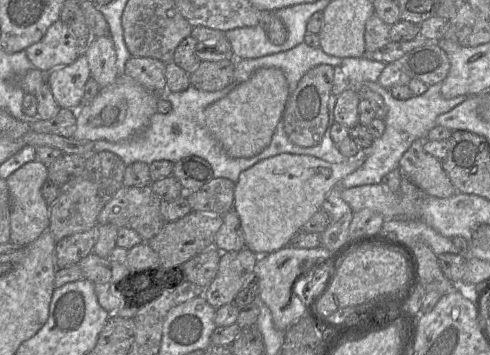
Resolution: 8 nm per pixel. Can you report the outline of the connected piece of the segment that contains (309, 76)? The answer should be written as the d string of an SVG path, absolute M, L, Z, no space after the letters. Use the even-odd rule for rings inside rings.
M320 64L306 72L290 94L283 113L284 130L289 140L300 147L318 145L329 127L328 101L332 94L334 67Z

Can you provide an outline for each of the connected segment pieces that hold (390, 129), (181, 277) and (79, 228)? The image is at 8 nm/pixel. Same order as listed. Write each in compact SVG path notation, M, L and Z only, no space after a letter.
M364 82L364 84L378 93L388 108L387 116L384 119L385 131L380 138L373 141L370 147L362 149L365 154L365 161L360 168L341 181L341 187L344 189L380 184L385 175L399 168L400 159L415 140L427 140L427 134L435 126L439 115L451 111L469 97L461 95L452 99L445 99L441 95L441 83L437 83L430 85L427 91L421 95L414 95L407 100L397 100L390 93L390 89L381 86L379 82Z
M182 266L170 269L158 267L136 272L117 284L117 289L126 299L126 306L131 306L133 302L144 306L159 297L165 290L172 289L186 281Z
M101 152L86 159L83 172L60 187L56 200L49 205L49 226L55 241L85 232L98 226L97 218L103 207L123 187L123 177L127 165L111 152Z

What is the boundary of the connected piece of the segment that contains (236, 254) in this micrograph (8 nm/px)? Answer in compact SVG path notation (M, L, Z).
M248 248L222 252L217 274L204 289L204 297L208 303L218 309L233 302L247 277L254 273L259 257Z

